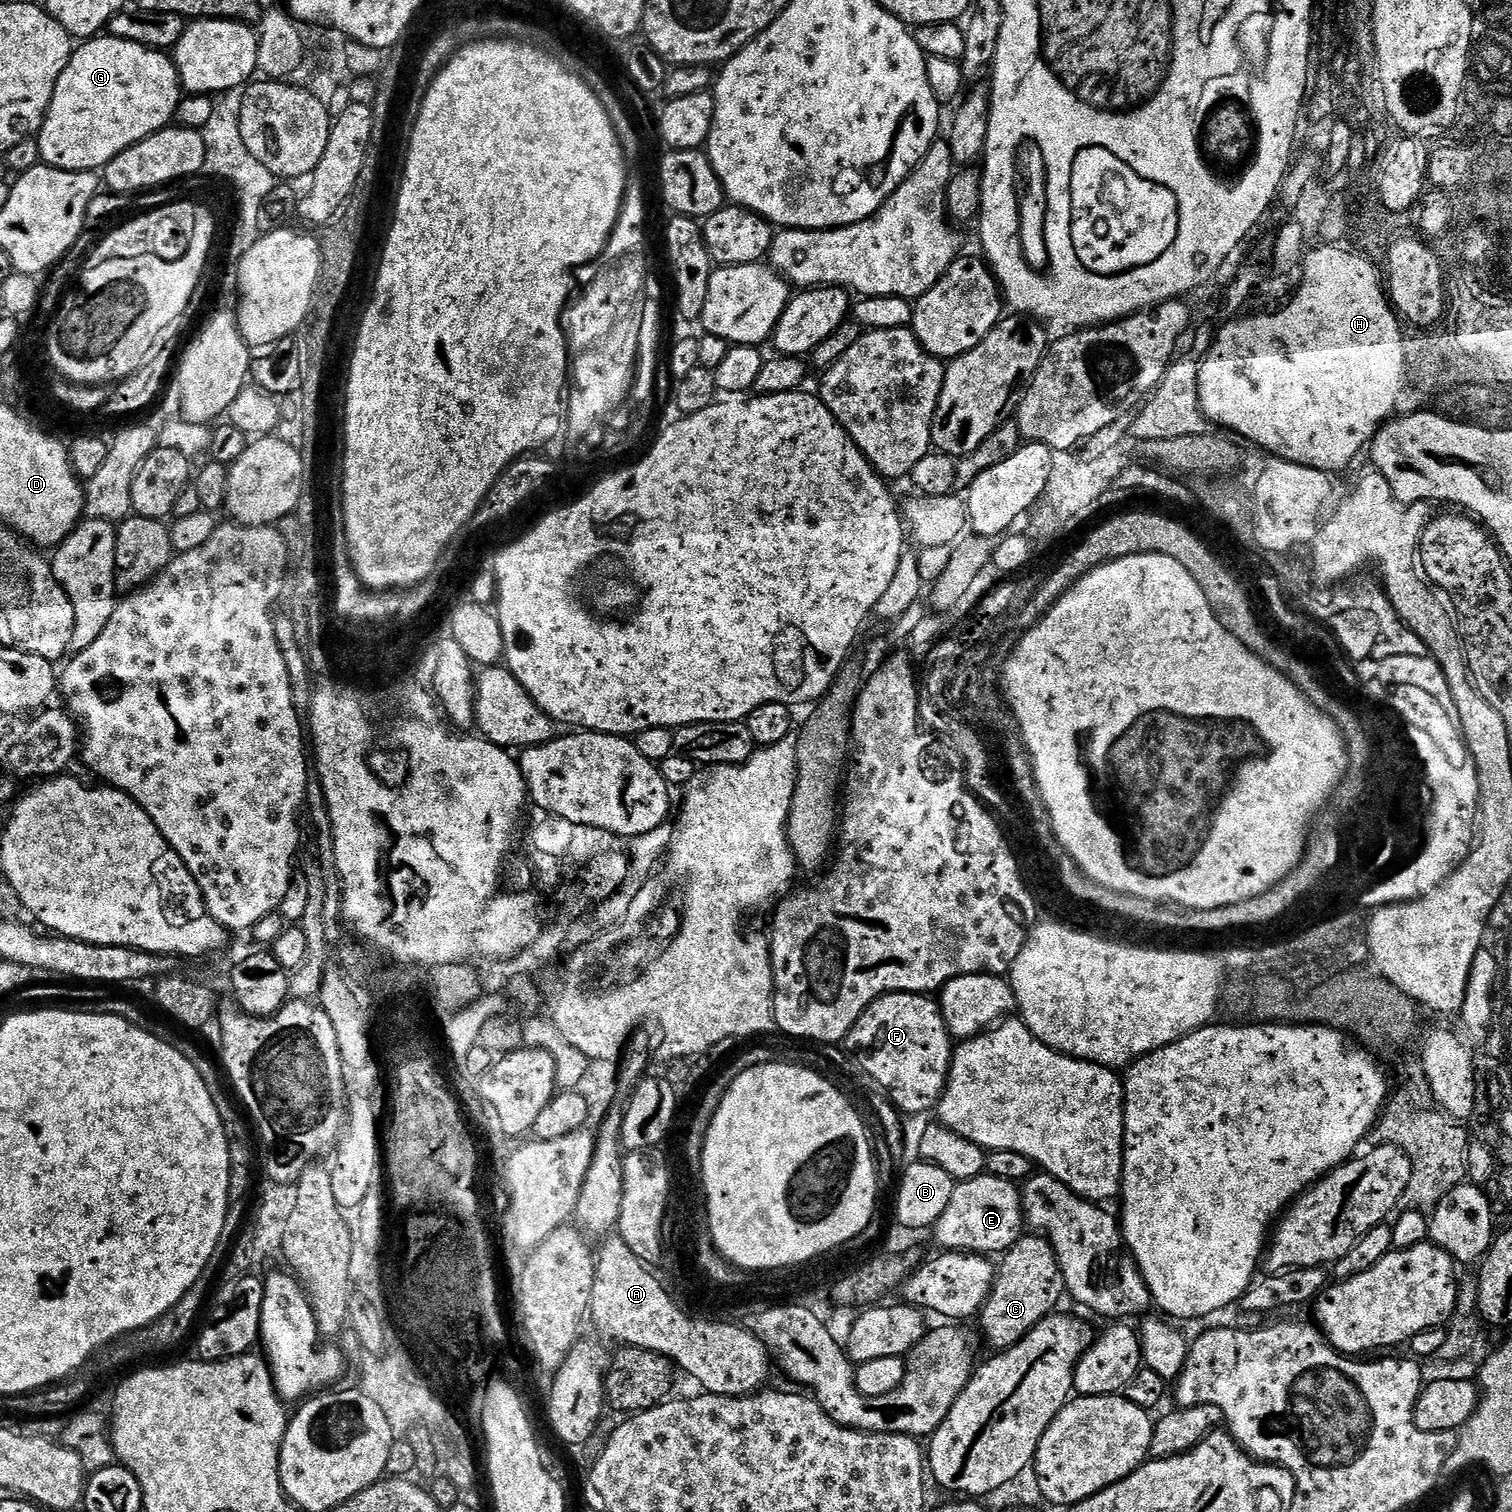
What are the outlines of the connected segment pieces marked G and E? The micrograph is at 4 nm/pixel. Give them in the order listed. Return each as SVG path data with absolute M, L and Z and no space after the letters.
M111 34L88 38L81 44L84 45L81 48L79 45L73 51L66 70L62 70L58 86L54 86L48 111L44 113L44 125L38 133L40 158L50 168L96 172L103 170L115 156L122 154L130 146L169 127L173 123L176 107L181 102L182 89L173 57L163 51Z
M985 1174L957 1183L950 1206L942 1210L935 1222L934 1233L941 1244L939 1247L944 1250L1003 1254L1016 1245L1025 1228L1021 1189L1002 1178Z

